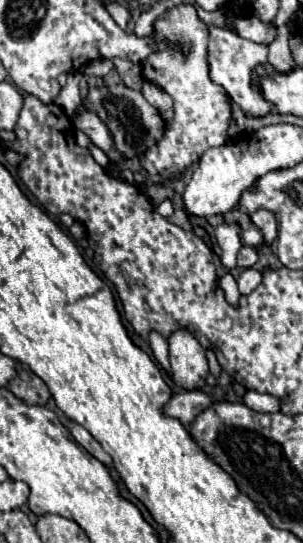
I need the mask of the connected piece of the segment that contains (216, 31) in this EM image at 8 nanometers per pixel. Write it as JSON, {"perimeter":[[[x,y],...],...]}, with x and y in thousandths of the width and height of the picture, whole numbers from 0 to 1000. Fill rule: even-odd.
{"perimeter":[[[683,48],[690,55],[690,140],[710,155],[736,158],[743,169],[795,195],[795,203],[809,210],[835,206],[835,214],[875,214],[888,206],[875,206],[875,199],[888,199],[888,192],[875,192],[875,184],[861,184],[861,177],[848,177],[828,162],[828,133],[848,118],[875,118],[881,114],[881,85],[875,81],[842,81],[822,74],[802,74],[795,66],[723,52],[723,48]]]}

